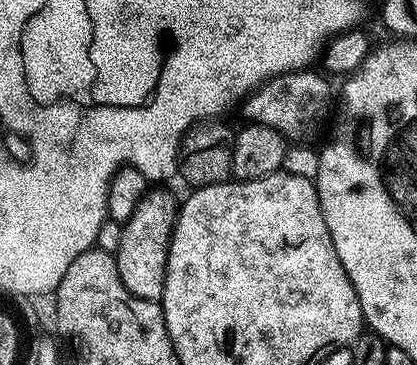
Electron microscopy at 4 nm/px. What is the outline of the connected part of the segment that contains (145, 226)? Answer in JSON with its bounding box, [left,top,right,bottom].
[114,186,179,301]

